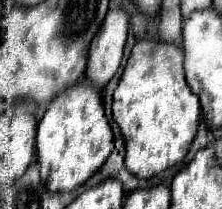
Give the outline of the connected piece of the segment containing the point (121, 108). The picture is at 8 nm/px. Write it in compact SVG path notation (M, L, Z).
M155 39L135 43L113 93L113 119L127 145L125 167L135 177L149 179L179 163L197 133L201 109L197 95L185 81L183 57L183 49L175 43Z

